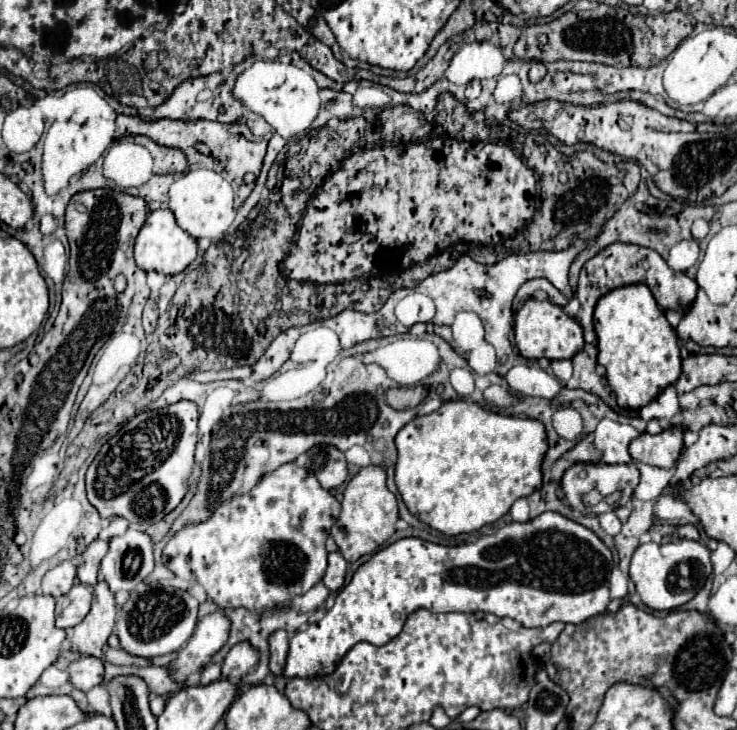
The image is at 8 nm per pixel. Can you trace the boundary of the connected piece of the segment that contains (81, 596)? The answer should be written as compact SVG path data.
M76 583L70 589L70 593L56 599L56 627L60 627L60 629L76 627L90 611L92 591L94 591L94 587Z

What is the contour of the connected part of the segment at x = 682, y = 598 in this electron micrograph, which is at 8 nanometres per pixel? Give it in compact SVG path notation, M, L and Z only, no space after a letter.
M678 535L664 537L660 543L644 543L634 551L630 563L630 579L636 585L636 593L640 595L642 603L650 609L668 611L688 603L706 583L712 573L710 563L710 549L692 539L682 539Z

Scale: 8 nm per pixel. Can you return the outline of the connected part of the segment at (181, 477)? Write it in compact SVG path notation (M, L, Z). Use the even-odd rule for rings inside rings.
M178 401L174 405L168 405L164 409L156 411L142 411L134 419L130 419L126 425L120 427L120 431L108 439L98 455L94 457L92 465L86 473L86 491L88 501L98 509L102 517L126 517L130 523L156 523L162 521L176 505L184 499L188 493L188 479L194 469L194 447L198 441L198 409L192 401Z

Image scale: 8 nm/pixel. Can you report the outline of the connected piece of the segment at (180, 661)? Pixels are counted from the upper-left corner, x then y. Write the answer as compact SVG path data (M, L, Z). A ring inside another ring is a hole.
M210 613L198 621L194 635L172 661L172 677L176 681L184 681L190 673L202 669L202 665L206 665L210 657L226 643L228 629L230 623L222 613Z

